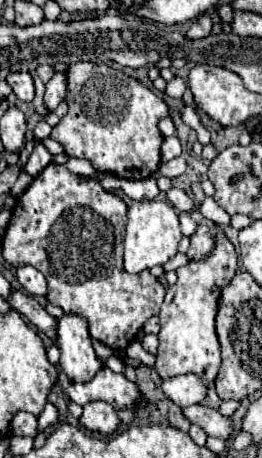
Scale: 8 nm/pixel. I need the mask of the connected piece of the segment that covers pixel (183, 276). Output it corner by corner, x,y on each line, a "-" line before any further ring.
217,233
217,245
213,253
203,261
189,261
185,267
177,269
177,283
167,287
163,307
159,311
161,331
159,331
159,351
155,369
161,379
193,373
211,385
217,377
221,365
219,339
215,333
215,315
219,291
237,273
237,253
231,241

